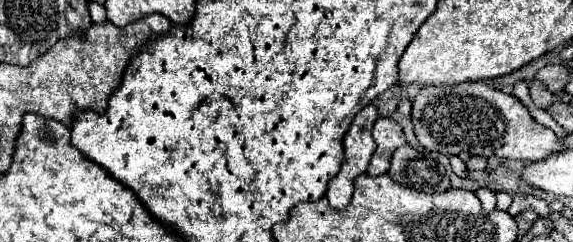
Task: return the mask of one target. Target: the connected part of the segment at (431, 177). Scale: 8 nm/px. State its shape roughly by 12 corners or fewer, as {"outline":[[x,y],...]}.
{"outline":[[403,145],[391,157],[389,177],[425,193],[449,189],[445,167]]}

